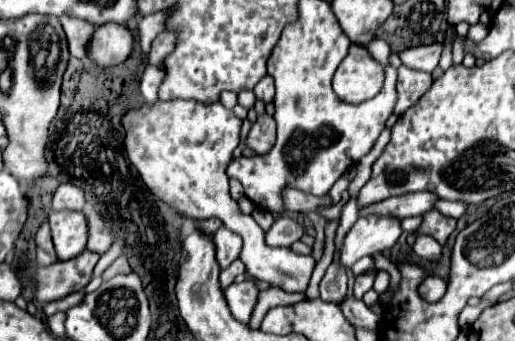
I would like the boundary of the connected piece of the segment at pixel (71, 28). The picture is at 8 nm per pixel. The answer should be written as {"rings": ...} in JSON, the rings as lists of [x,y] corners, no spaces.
{"rings":[[[62,17],[60,23],[68,37],[70,55],[80,61],[86,61],[86,47],[90,45],[90,37],[94,35],[96,27],[92,23],[86,23],[86,21],[80,21],[74,17]]]}

